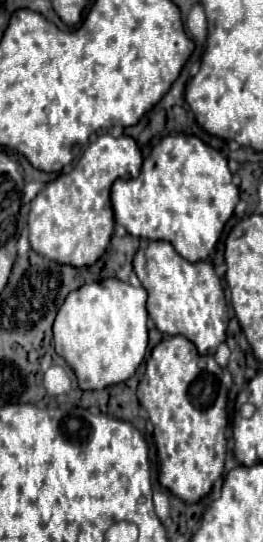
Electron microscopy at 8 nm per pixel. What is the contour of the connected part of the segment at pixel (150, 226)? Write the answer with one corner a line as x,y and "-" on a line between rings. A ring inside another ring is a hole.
167,135
149,153
141,165
137,179
117,179
111,187
111,205
115,223
123,225
133,237
147,241
169,241
175,251
187,261
203,261
215,249
221,231
239,201
239,189
233,185
233,175
221,151
209,147
195,135

